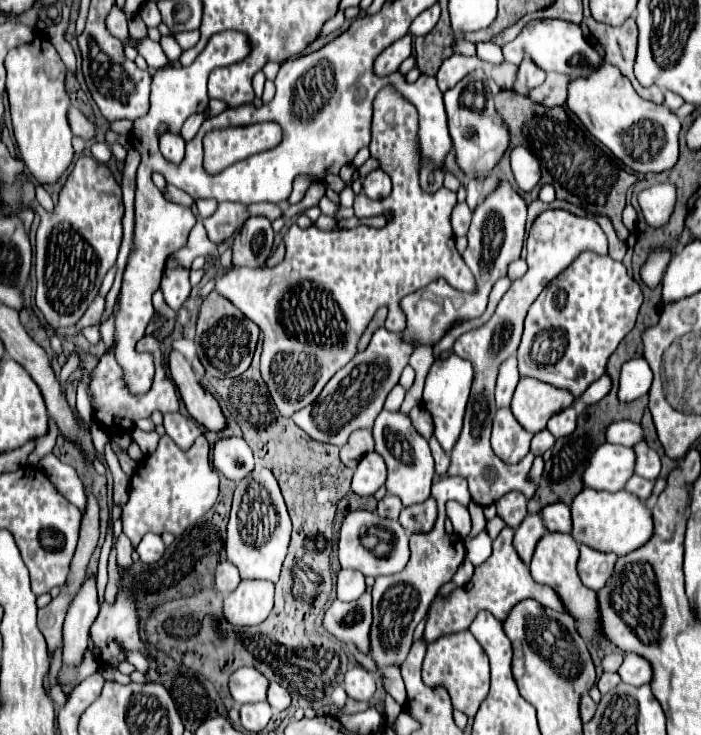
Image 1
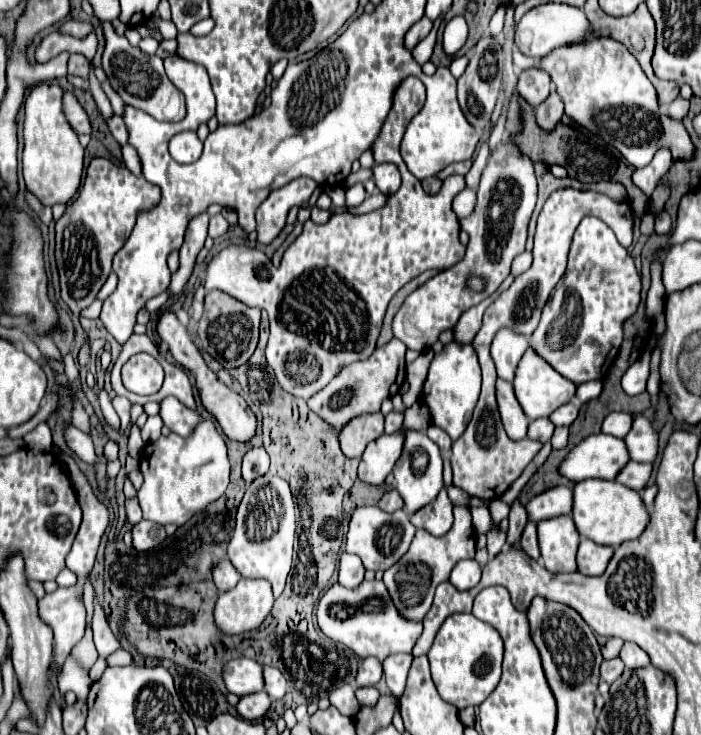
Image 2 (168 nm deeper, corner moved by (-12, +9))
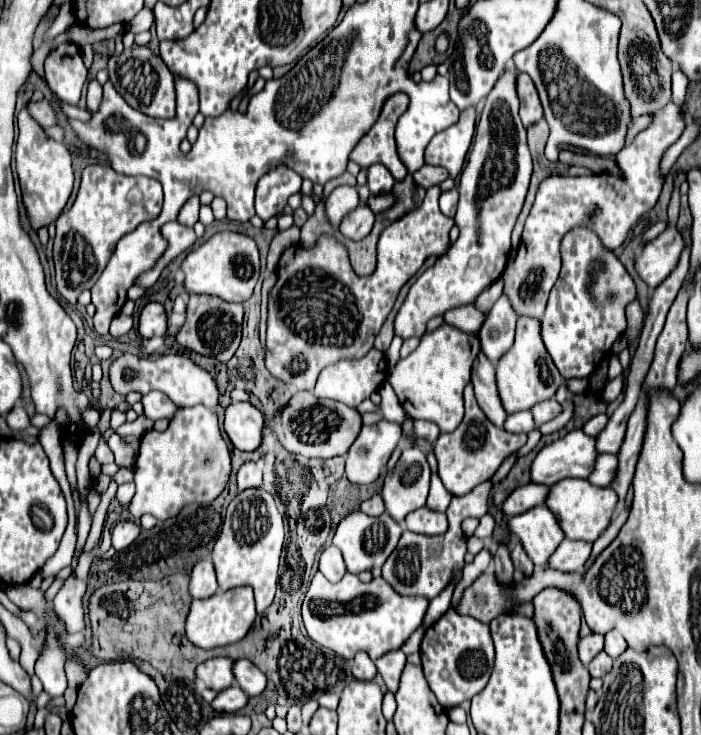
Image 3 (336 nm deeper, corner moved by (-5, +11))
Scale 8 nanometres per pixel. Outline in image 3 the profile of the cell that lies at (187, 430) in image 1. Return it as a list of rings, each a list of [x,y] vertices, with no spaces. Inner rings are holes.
[[[149,392],[143,396],[143,408],[145,408],[145,416],[151,420],[159,420],[159,418],[173,418],[173,412],[177,410],[177,406],[161,392]]]

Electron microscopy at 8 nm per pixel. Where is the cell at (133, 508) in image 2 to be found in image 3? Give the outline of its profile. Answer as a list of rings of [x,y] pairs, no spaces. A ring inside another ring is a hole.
[[[133,482],[121,484],[119,490],[117,490],[117,500],[119,500],[119,504],[121,504],[121,506],[129,504],[131,498],[133,498],[133,494],[135,494],[135,484],[133,484]]]

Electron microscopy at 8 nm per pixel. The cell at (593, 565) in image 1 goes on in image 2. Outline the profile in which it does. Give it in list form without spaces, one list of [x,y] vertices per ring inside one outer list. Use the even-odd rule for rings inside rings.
[[[582,538],[578,548],[578,572],[586,576],[600,576],[604,574],[612,556],[614,556],[612,546],[600,546],[596,542],[590,542],[588,538]]]

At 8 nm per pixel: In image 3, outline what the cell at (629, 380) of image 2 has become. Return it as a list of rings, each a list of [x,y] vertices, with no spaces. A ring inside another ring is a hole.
[[[623,376],[607,382],[607,384],[605,384],[605,390],[601,392],[601,400],[605,400],[607,404],[613,402],[613,400],[621,394],[621,388],[623,388]]]

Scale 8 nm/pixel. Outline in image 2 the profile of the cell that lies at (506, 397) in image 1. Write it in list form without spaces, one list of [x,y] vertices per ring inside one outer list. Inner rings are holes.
[[[500,330],[492,342],[492,358],[496,362],[498,378],[512,382],[516,376],[516,368],[524,352],[528,350],[528,340],[520,338],[520,334],[512,334],[512,330]]]

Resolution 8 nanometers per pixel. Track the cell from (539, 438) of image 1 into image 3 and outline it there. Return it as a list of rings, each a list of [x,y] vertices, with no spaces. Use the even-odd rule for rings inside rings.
[[[523,410],[523,412],[509,414],[507,420],[505,420],[505,424],[503,424],[503,428],[507,432],[531,432],[537,426],[533,424],[533,416],[529,416],[529,412]]]

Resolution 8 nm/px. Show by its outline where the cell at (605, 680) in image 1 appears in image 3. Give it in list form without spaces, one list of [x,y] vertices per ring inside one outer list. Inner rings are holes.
[[[599,652],[591,662],[589,662],[589,674],[593,676],[593,678],[603,678],[607,672],[609,672],[609,668],[613,666],[613,660],[605,654],[605,652]]]

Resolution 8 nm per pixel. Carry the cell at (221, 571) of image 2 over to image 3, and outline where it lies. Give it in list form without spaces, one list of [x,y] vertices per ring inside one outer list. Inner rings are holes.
[[[199,560],[191,574],[189,574],[189,596],[193,600],[203,600],[213,596],[219,590],[217,578],[213,572],[213,562],[211,560]]]

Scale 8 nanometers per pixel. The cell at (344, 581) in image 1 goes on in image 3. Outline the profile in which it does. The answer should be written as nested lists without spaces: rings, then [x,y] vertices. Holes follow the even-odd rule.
[[[327,546],[321,550],[321,556],[319,556],[319,570],[325,574],[325,578],[329,582],[337,582],[343,578],[343,574],[347,572],[345,570],[345,564],[343,564],[343,556],[341,556],[341,550],[337,546]]]

